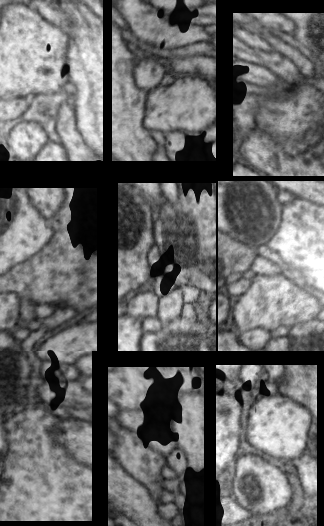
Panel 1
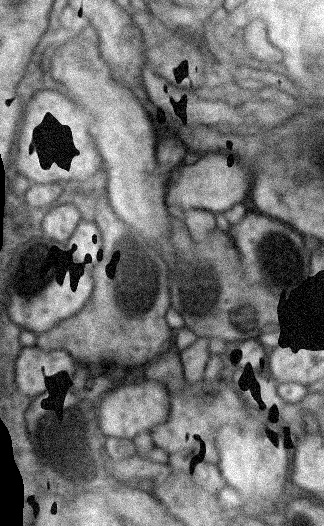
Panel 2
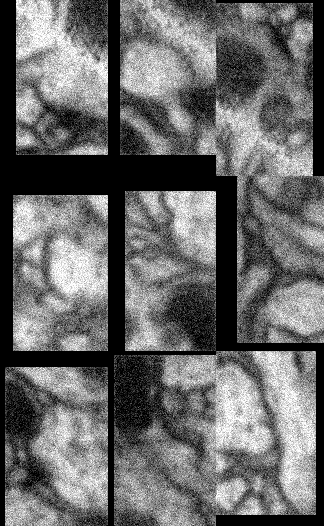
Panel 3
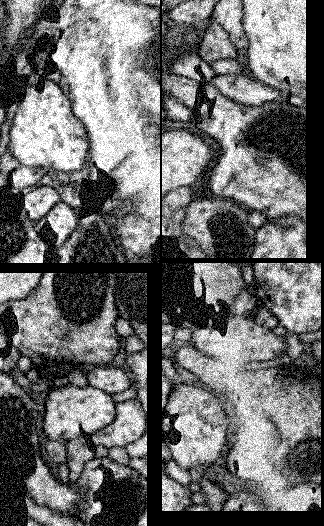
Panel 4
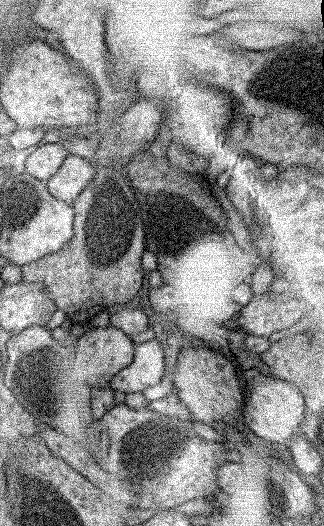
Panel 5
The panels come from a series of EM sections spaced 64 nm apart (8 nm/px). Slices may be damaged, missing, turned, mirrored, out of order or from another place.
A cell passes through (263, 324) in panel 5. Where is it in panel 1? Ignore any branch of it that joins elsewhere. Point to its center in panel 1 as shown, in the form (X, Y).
(273, 302)

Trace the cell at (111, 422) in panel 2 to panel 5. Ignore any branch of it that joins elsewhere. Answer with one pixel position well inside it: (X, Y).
(97, 357)

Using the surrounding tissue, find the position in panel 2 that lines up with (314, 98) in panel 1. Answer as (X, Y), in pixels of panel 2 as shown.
(314, 129)

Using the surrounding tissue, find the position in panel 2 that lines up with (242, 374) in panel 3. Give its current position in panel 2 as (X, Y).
(58, 102)

